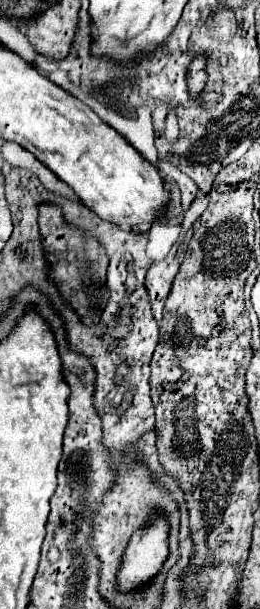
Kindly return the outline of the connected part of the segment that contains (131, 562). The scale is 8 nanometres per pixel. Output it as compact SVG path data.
M154 519L130 539L118 573L118 589L130 591L146 585L158 573L166 557L168 525L164 519Z

